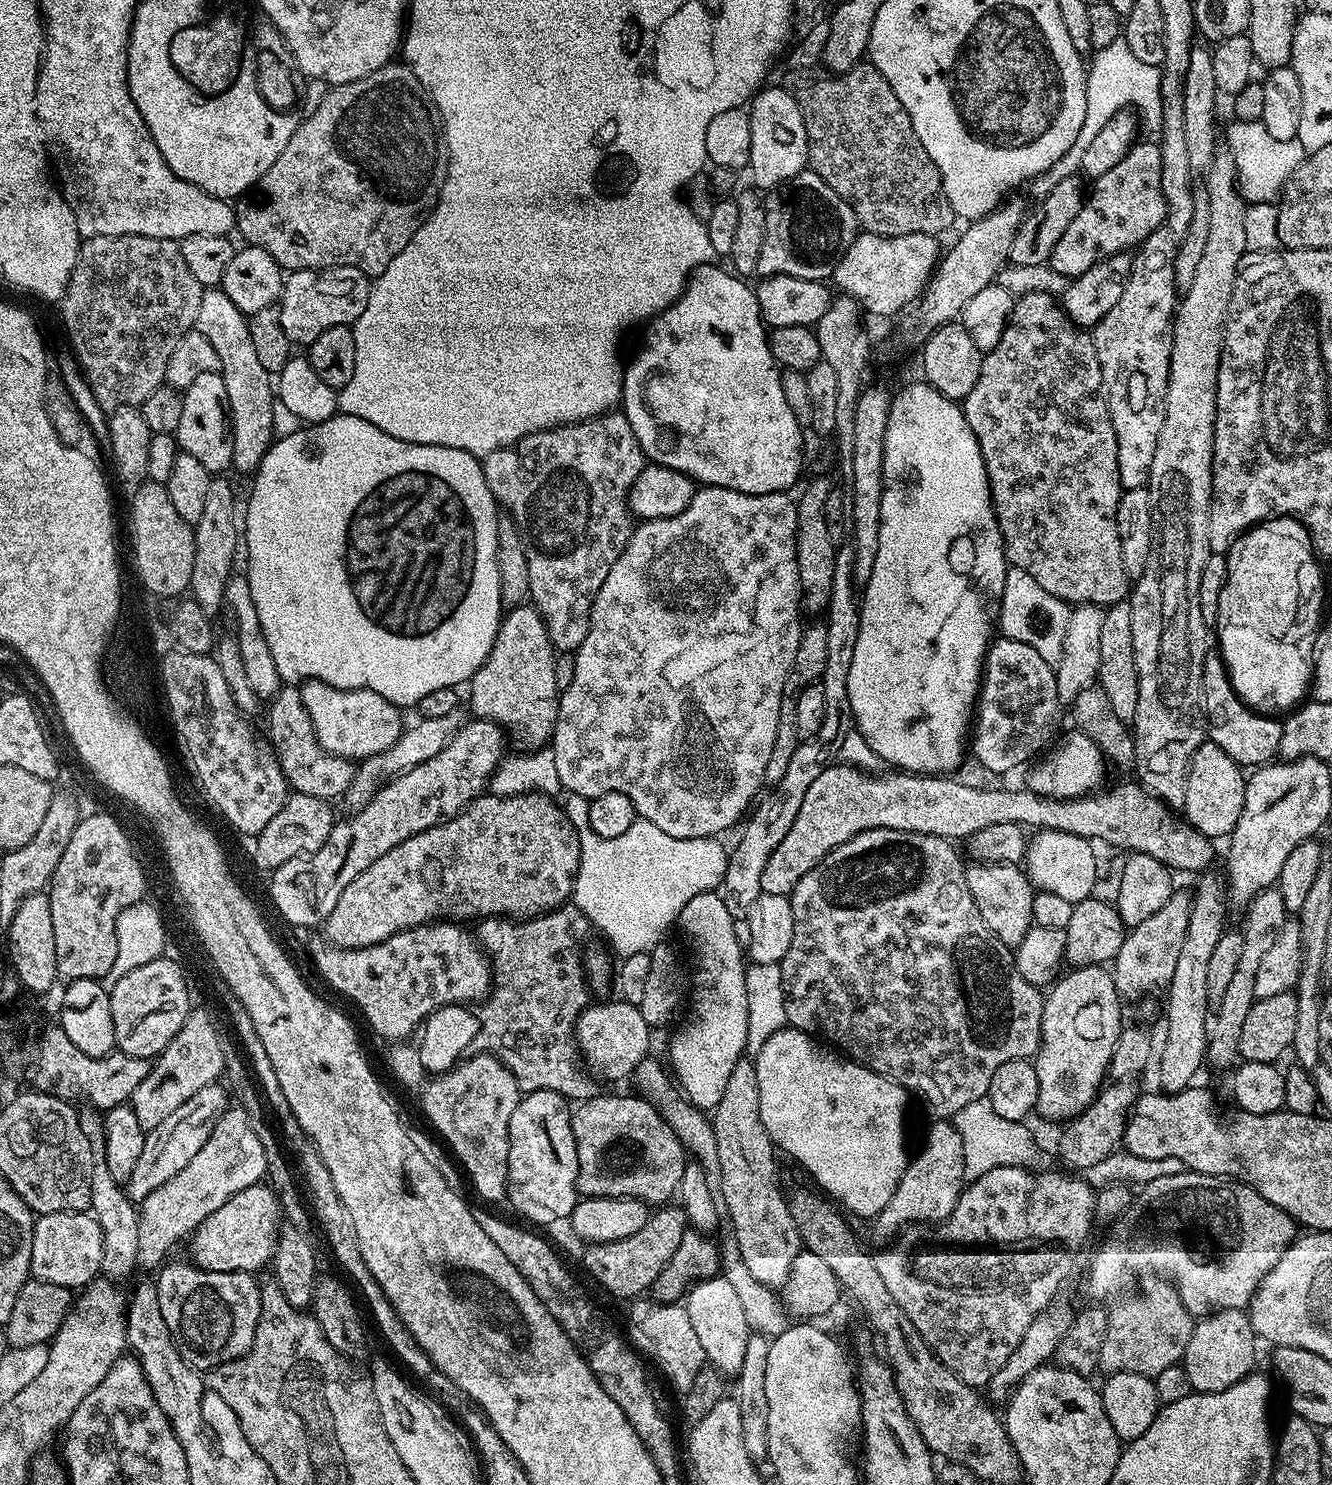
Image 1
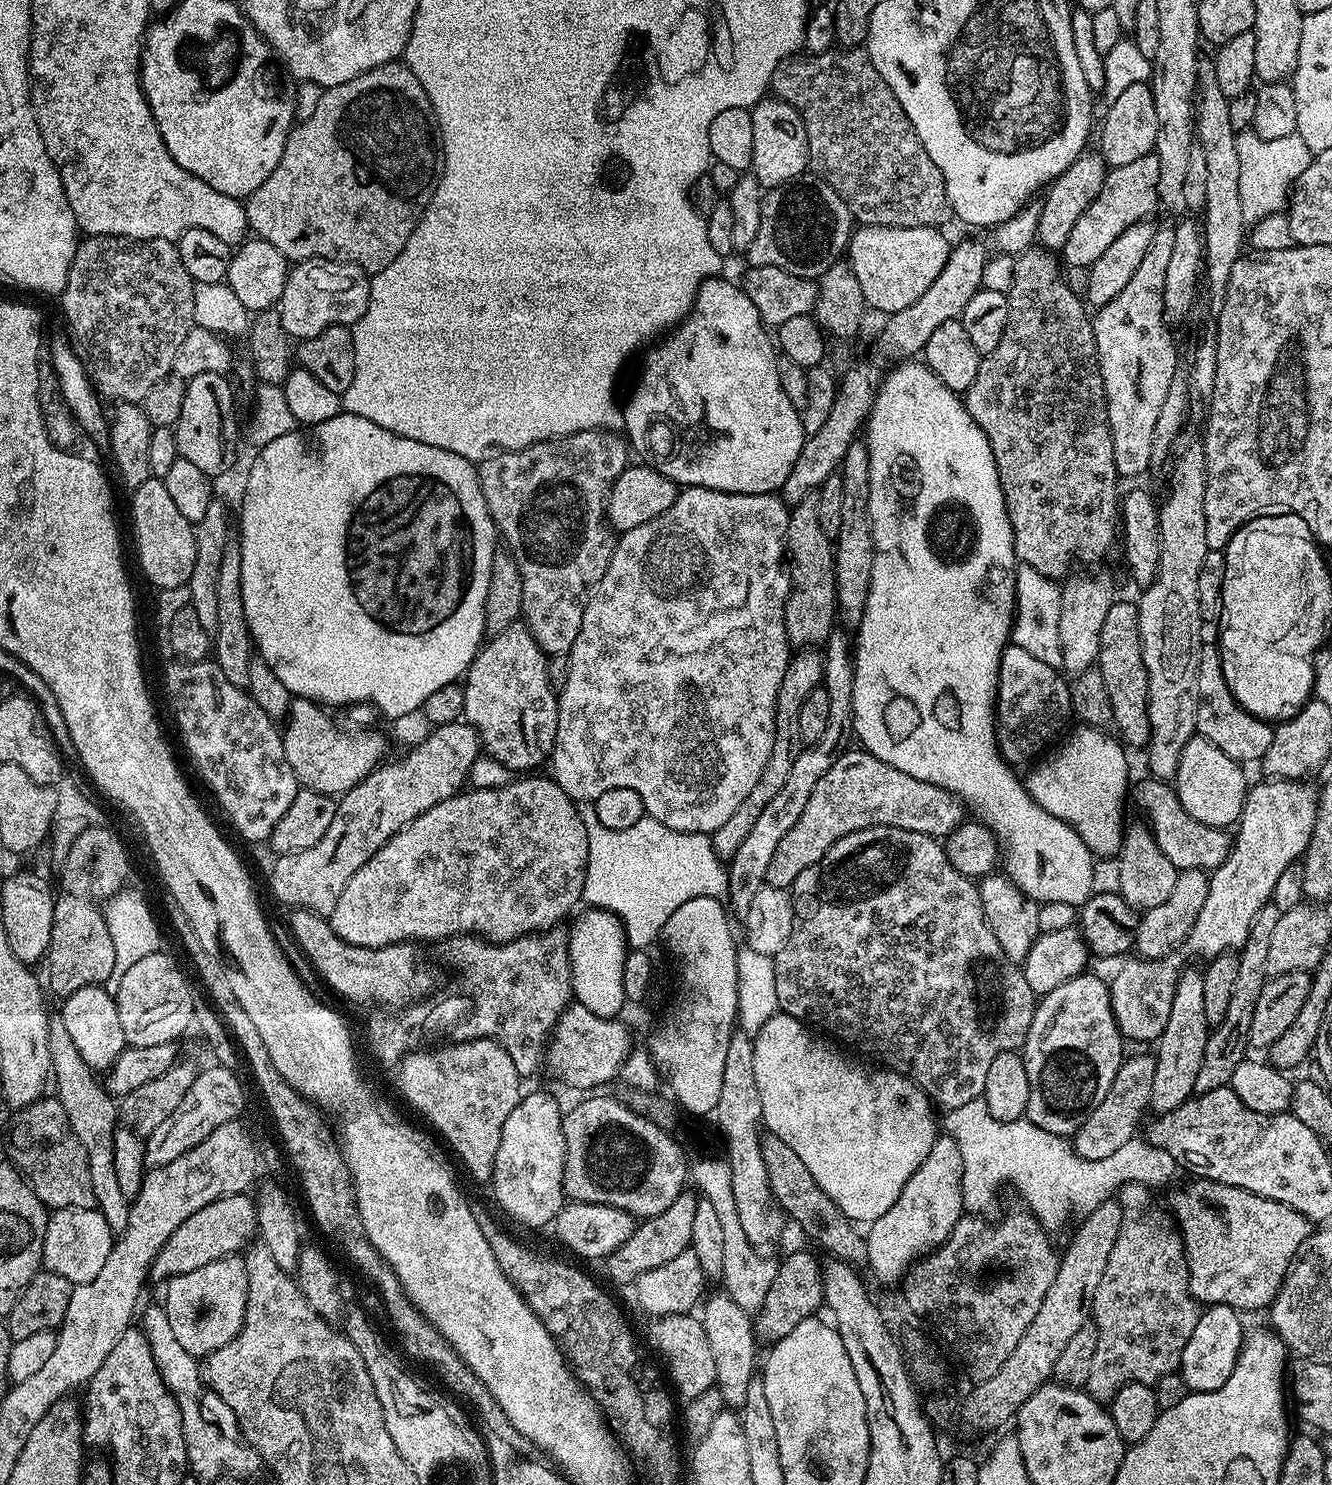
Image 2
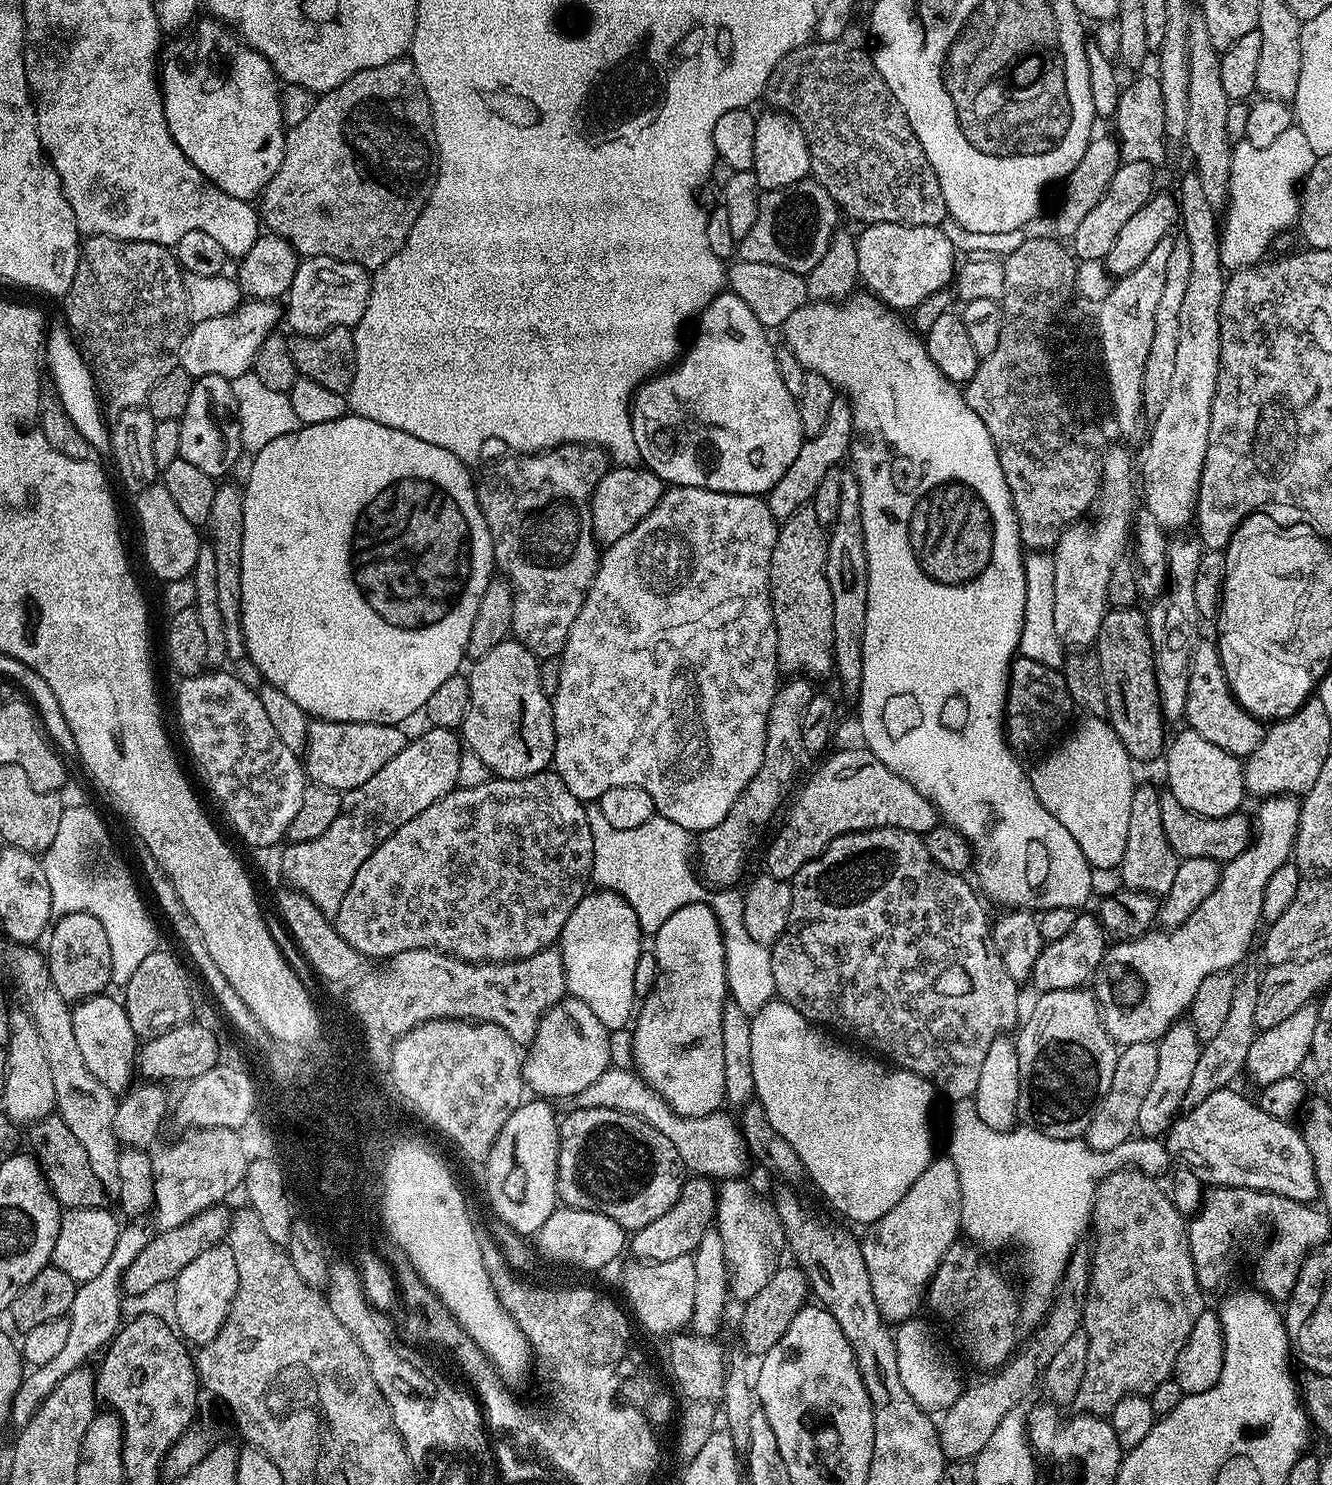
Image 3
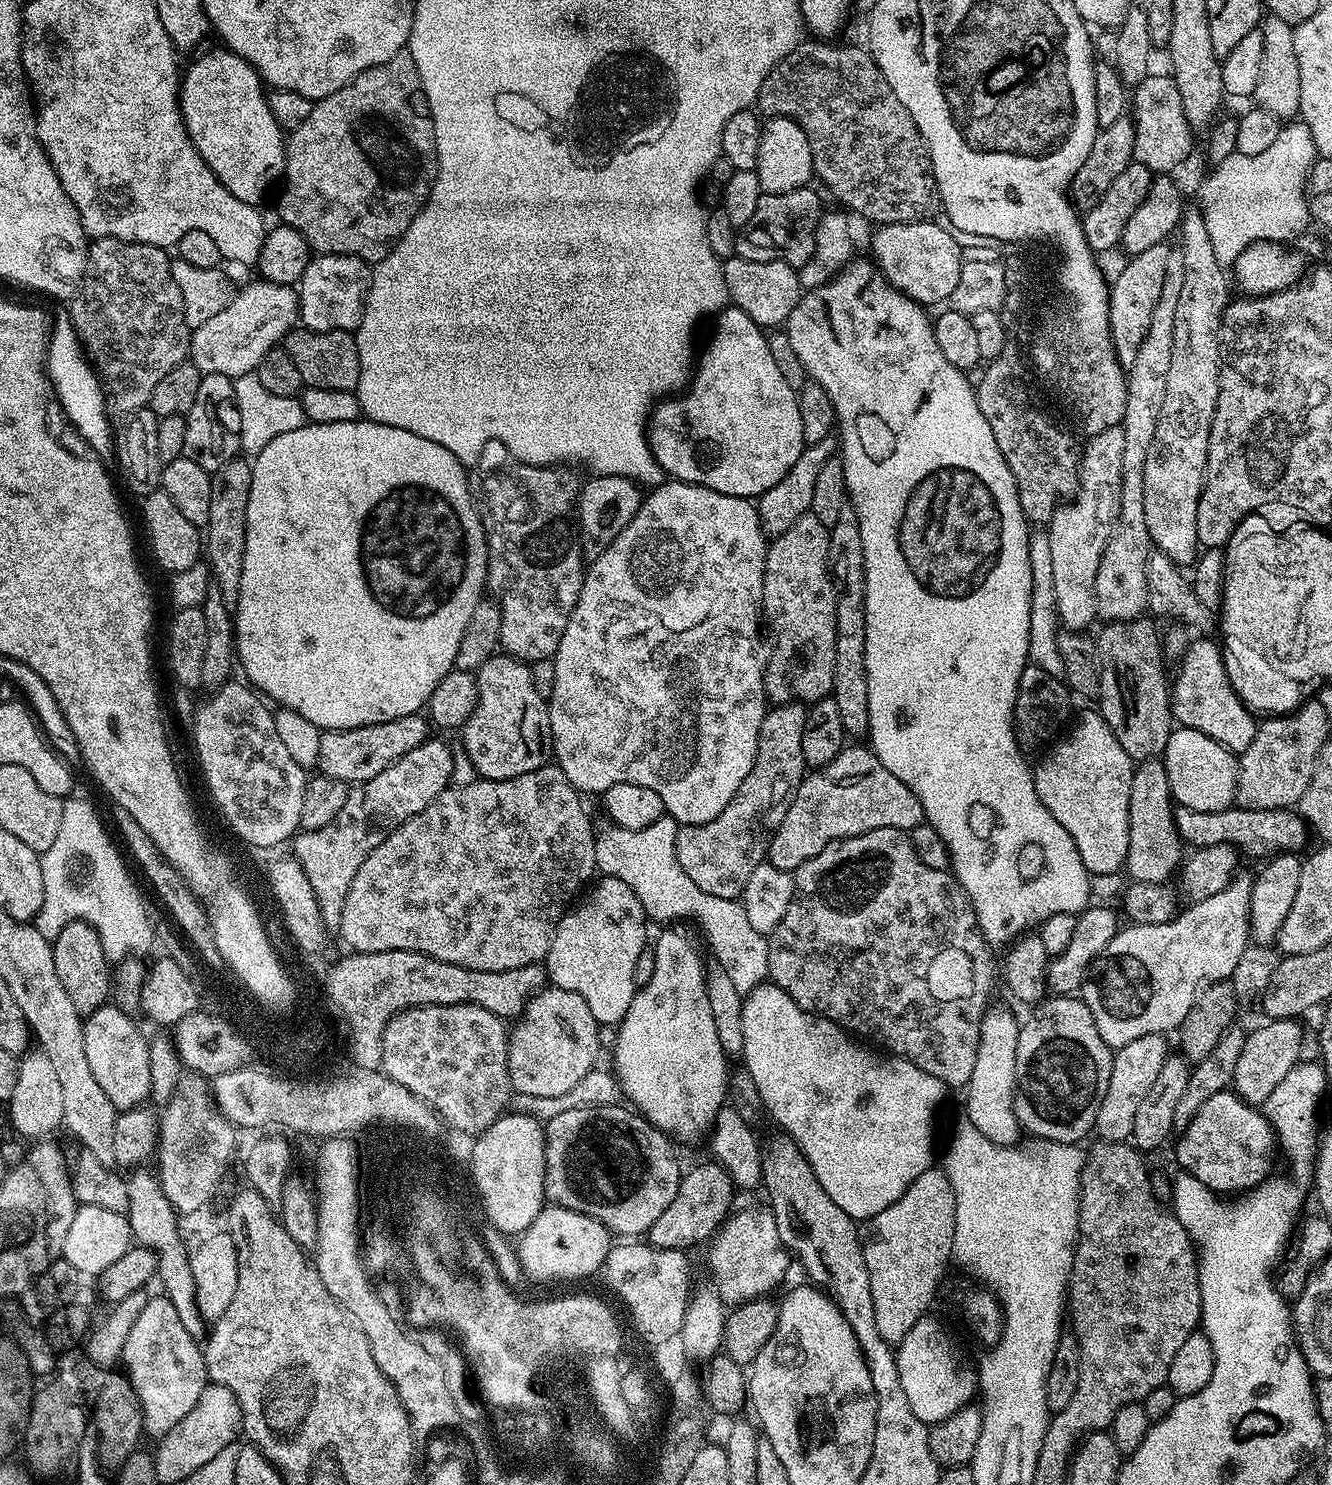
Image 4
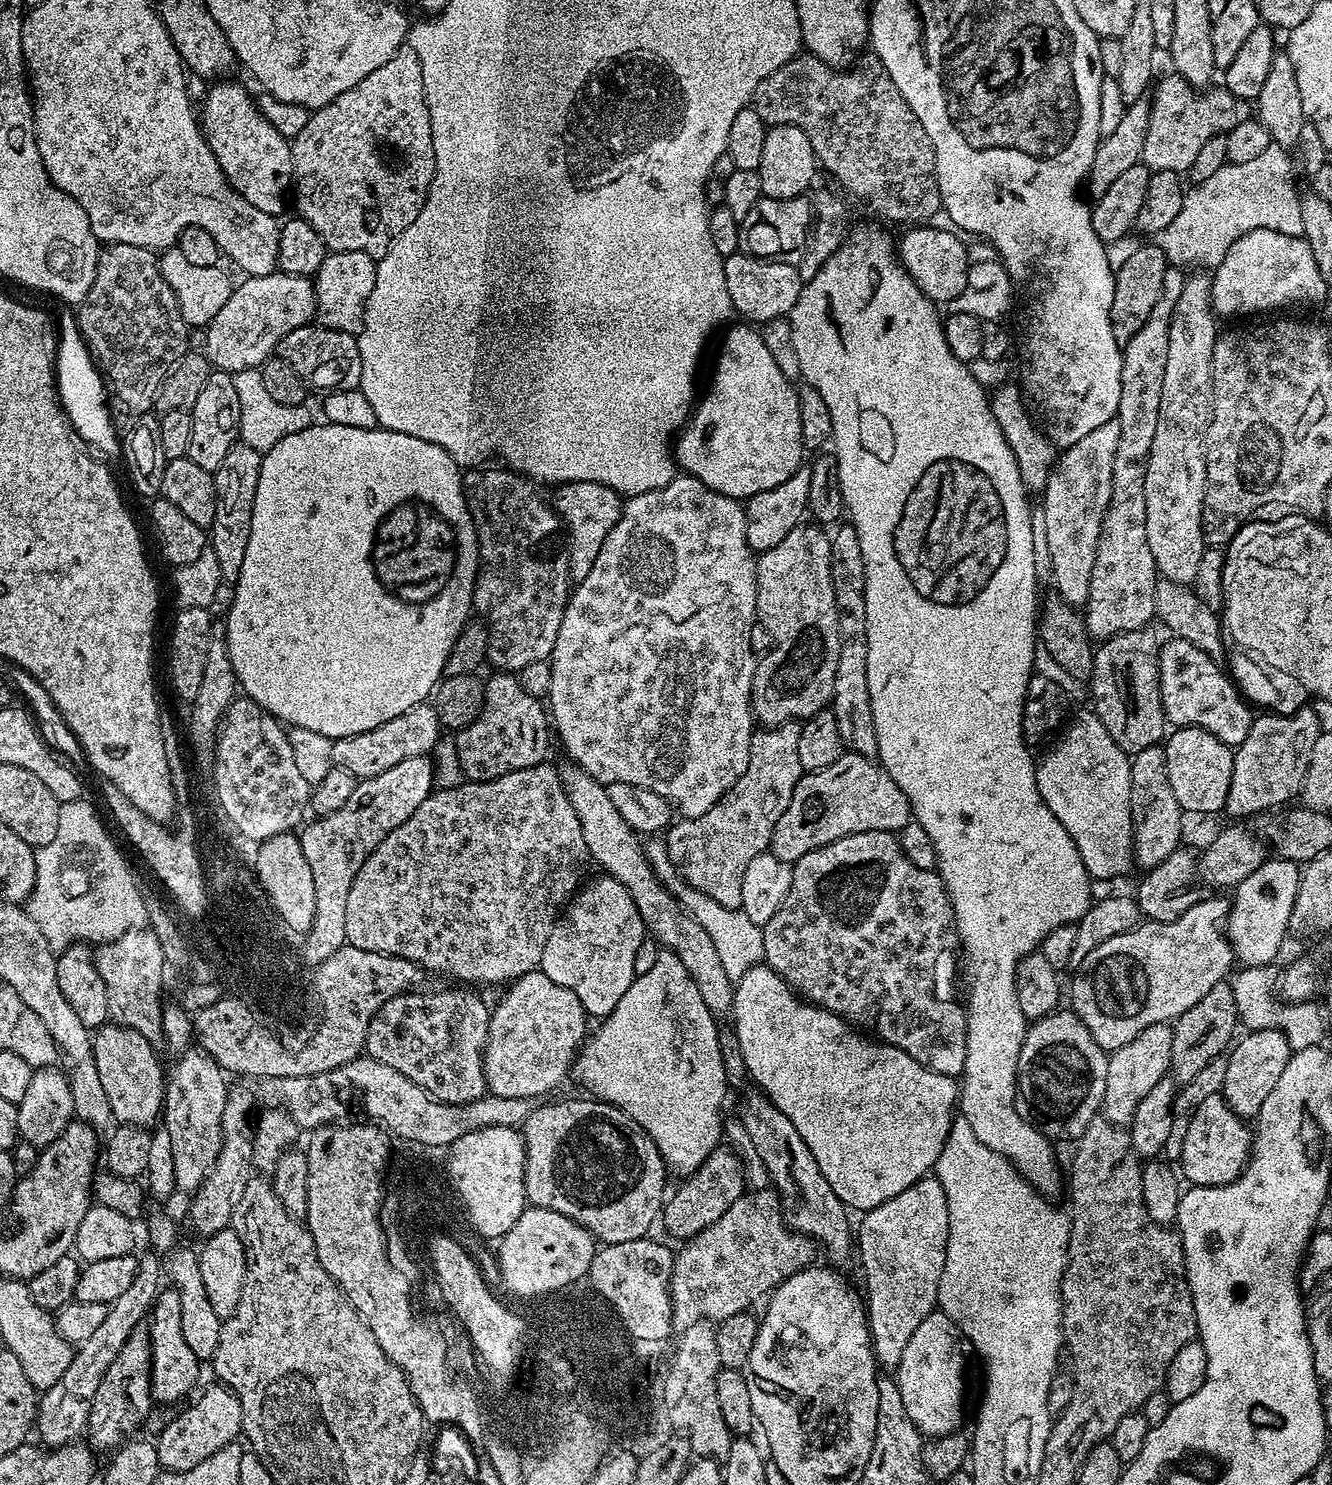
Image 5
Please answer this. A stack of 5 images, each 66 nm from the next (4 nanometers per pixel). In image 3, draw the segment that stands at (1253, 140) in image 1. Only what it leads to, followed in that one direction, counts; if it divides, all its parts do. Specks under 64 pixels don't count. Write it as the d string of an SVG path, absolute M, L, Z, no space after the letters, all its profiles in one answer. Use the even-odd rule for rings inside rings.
M1298 127L1287 128L1284 133L1282 133L1275 142L1270 142L1270 146L1254 146L1249 142L1249 140L1243 139L1239 141L1232 148L1232 161L1230 162L1230 182L1228 183L1228 199L1226 201L1226 209L1228 208L1228 213L1223 213L1222 216L1222 227L1219 229L1220 231L1220 261L1222 262L1222 266L1226 270L1235 270L1238 268L1246 268L1257 262L1263 261L1265 259L1266 253L1264 251L1267 250L1268 247L1272 244L1272 239L1275 238L1279 232L1284 232L1288 227L1295 225L1300 218L1300 198L1298 195L1298 189L1303 185L1305 176L1310 174L1310 170L1314 166L1314 162L1316 161L1316 155L1314 154L1314 150L1310 150L1310 142L1306 138L1306 134L1302 134L1302 130Z

